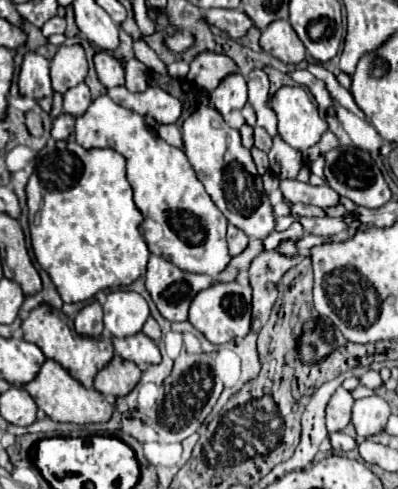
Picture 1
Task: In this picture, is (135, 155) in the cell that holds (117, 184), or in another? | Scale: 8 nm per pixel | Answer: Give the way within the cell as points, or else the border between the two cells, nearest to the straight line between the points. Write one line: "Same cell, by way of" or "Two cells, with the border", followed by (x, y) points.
Two cells, with the border (93, 149), (111, 148), (124, 156), (127, 166), (127, 179), (133, 190), (136, 208), (142, 213), (142, 216)

